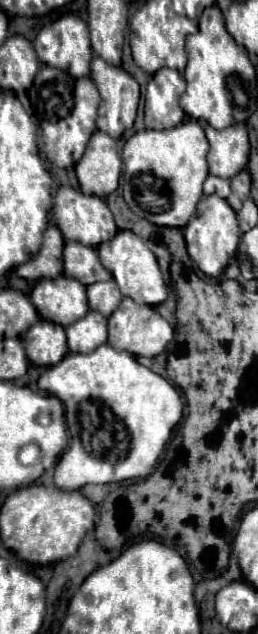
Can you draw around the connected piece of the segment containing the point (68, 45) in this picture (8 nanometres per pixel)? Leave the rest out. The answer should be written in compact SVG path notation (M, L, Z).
M63 16L45 26L33 40L39 60L51 68L69 70L71 76L89 76L89 64L93 58L89 46L87 24L77 16Z

